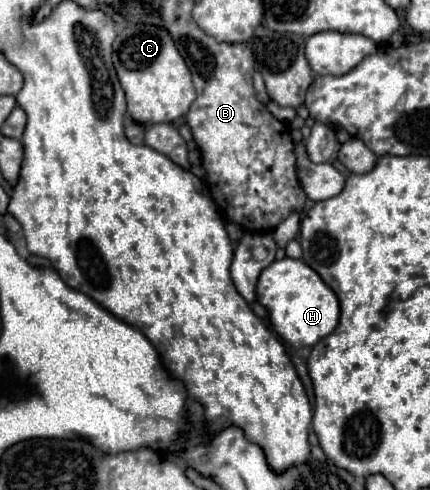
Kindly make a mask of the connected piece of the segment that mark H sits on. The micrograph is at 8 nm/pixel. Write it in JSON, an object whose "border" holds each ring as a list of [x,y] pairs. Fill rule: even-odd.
{"border":[[[283,258],[267,266],[257,284],[257,300],[269,312],[275,332],[293,348],[313,346],[331,334],[339,322],[339,300],[335,292],[301,258]]]}

